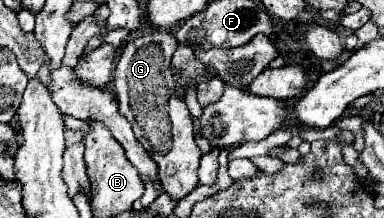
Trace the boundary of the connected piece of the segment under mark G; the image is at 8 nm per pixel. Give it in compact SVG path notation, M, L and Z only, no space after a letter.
M164 29L132 39L130 43L126 43L126 47L122 47L112 81L118 109L130 121L136 139L158 163L158 177L162 189L170 195L172 201L184 199L200 185L196 171L202 155L200 147L194 143L190 111L186 103L176 95L174 79L170 73L170 59L176 47L178 41L174 33Z

